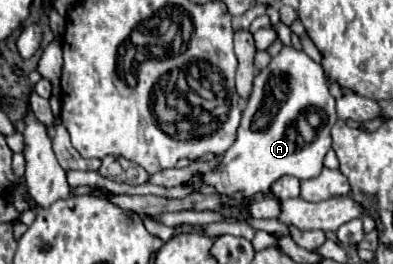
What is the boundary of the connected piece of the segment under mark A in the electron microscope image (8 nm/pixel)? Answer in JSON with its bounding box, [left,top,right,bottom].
[186,45,338,199]

